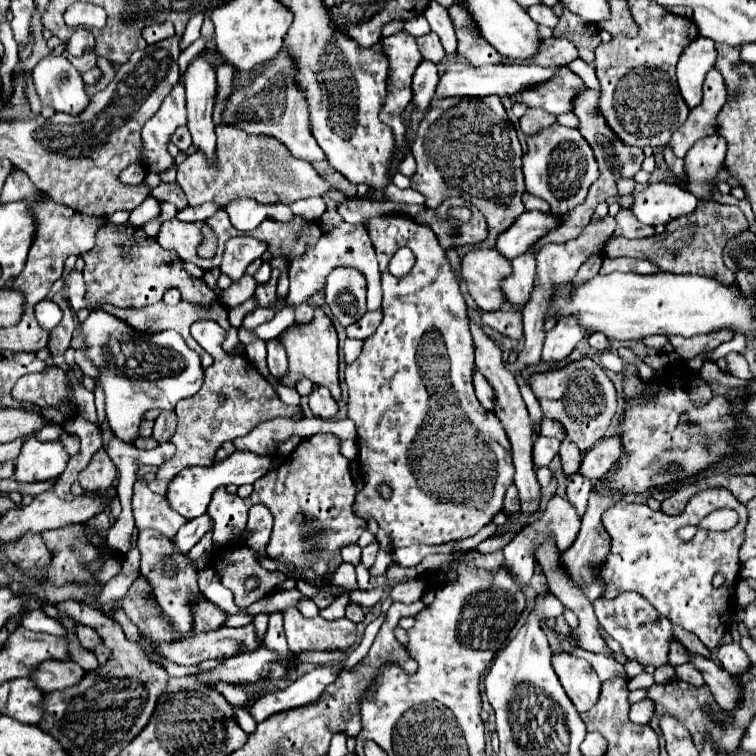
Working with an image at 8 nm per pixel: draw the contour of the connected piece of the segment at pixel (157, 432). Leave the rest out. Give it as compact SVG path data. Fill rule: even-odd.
M161 411L161 415L155 419L155 427L153 427L153 439L157 443L169 441L175 433L175 425L177 425L177 417L173 411Z

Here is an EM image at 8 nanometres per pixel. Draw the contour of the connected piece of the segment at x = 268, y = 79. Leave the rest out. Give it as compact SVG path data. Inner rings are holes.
M283 47L275 59L267 61L267 65L259 65L259 69L253 69L253 73L255 73L255 81L251 81L247 89L233 87L225 113L221 115L221 121L227 125L239 125L239 129L251 135L275 137L291 151L293 157L305 161L325 159L325 153L321 151L315 137L311 135L307 97L303 89L297 85L295 59L289 57L287 49Z

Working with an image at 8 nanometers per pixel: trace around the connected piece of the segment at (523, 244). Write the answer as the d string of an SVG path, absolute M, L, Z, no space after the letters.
M525 211L509 229L499 233L495 241L495 249L505 259L515 259L531 249L531 245L541 239L549 229L557 225L557 217L551 213Z

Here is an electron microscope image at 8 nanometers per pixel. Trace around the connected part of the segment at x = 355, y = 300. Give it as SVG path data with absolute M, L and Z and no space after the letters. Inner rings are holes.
M333 269L325 283L325 301L337 321L347 327L365 315L365 277L357 269Z

